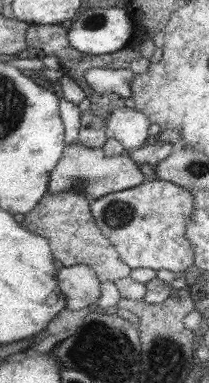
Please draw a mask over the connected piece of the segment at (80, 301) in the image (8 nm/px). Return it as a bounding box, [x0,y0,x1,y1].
[57,266,101,310]

